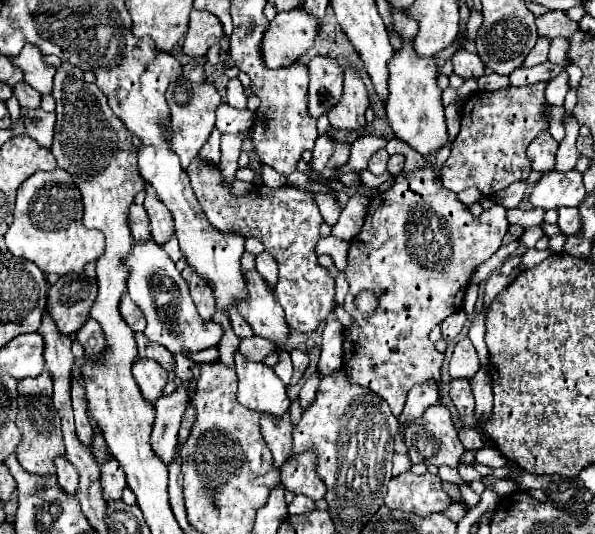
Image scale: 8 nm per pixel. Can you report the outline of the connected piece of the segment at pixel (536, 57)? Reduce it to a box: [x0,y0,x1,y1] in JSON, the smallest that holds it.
[524,37,550,67]

